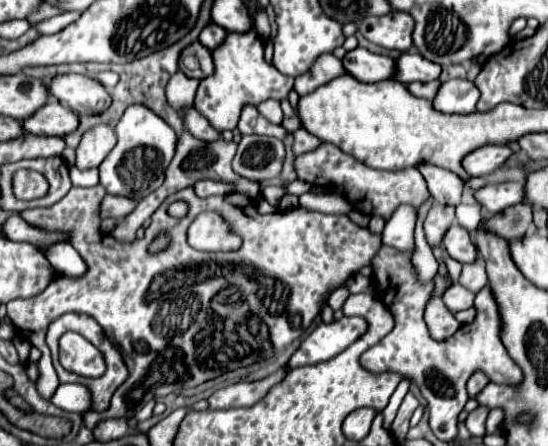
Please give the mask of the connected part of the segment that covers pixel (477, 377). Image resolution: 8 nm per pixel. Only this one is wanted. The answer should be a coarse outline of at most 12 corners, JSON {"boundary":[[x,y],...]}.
{"boundary":[[474,372],[468,380],[468,394],[480,392],[490,380],[484,372]]}

